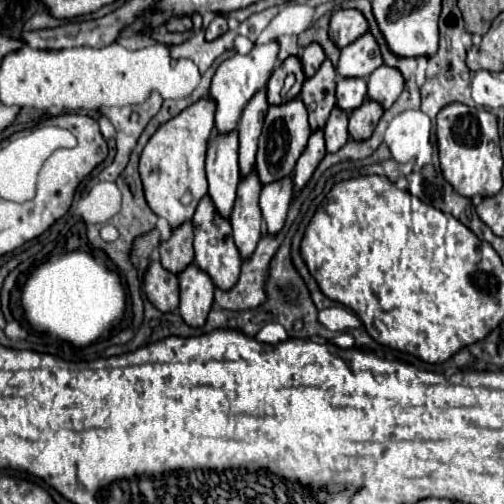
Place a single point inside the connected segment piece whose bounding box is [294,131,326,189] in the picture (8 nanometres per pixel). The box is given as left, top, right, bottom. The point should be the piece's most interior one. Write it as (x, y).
(312, 155)

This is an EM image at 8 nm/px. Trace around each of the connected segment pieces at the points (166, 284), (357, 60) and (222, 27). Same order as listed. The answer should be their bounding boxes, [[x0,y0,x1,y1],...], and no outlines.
[[144,261,178,313],[336,31,382,79],[206,15,228,41]]

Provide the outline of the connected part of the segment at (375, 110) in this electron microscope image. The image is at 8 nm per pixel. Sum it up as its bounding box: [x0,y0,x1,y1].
[350,99,384,141]

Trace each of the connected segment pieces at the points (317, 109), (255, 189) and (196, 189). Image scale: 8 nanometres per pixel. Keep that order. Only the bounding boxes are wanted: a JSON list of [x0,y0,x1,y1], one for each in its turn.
[[300,59,336,129],[230,171,262,259],[138,99,216,229]]

